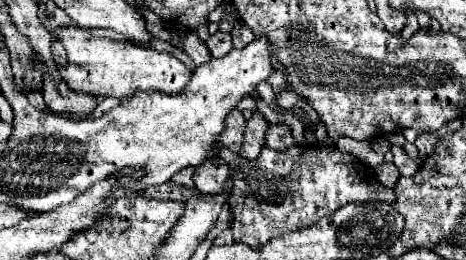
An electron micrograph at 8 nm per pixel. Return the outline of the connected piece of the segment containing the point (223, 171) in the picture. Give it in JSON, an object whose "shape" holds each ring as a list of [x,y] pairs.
{"shape":[[[209,156],[201,166],[195,168],[193,180],[201,194],[225,194],[225,186],[229,182],[229,166],[223,162],[215,164],[215,156]]]}

